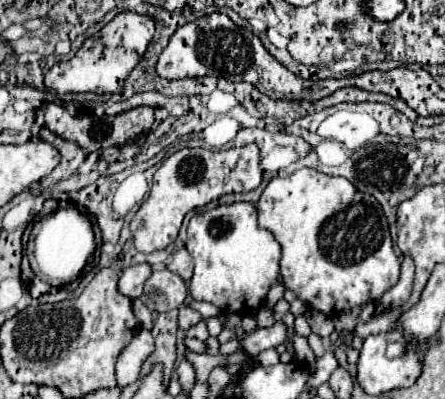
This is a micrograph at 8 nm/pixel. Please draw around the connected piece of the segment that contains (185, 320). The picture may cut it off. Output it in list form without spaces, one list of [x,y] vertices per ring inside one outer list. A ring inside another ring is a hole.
[[[182,305],[180,307],[180,313],[178,313],[178,327],[182,329],[182,331],[188,331],[192,325],[196,325],[198,321],[202,321],[202,317],[194,311],[194,309],[190,309],[190,307],[186,307],[186,305]]]

